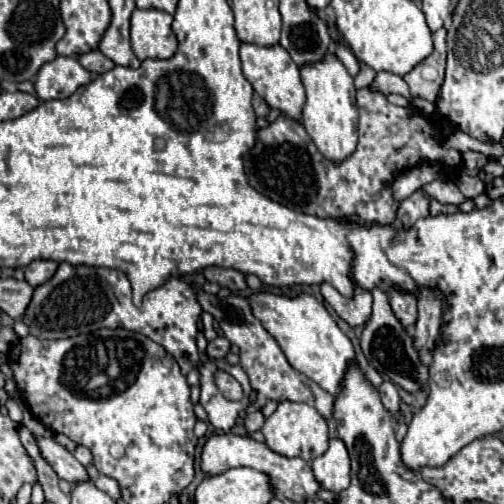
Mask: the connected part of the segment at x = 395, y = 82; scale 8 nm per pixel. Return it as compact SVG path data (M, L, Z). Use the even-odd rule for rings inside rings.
M379 72L379 74L375 76L371 88L373 88L373 92L381 92L381 94L385 94L385 96L387 96L387 94L401 94L401 96L405 96L405 98L411 96L405 80L403 80L401 76L397 76L397 74L391 74L391 72Z

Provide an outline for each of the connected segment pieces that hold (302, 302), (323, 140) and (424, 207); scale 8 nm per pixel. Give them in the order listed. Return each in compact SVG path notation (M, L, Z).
M255 292L247 298L247 302L251 312L261 320L263 328L277 340L289 364L329 394L337 394L347 366L355 362L355 352L353 344L335 324L325 306L307 292L301 292L295 298L273 292Z
M327 54L323 62L303 66L301 80L307 92L307 102L303 106L303 120L307 134L311 136L317 150L335 164L341 164L347 156L355 152L357 146L357 106L355 106L355 86L353 78L335 54Z
M415 190L399 204L397 220L403 228L413 228L413 224L425 216L429 216L429 194L425 194L423 190Z

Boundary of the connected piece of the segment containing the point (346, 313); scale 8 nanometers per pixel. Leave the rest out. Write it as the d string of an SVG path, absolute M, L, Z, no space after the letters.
M327 282L321 284L321 294L349 326L363 326L371 316L371 292L363 290L357 284L355 284L355 292L351 298L341 296Z

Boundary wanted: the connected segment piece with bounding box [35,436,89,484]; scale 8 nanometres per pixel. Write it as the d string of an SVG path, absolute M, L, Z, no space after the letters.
M35 436L35 442L39 446L41 456L49 462L49 466L57 472L59 478L63 478L63 480L67 480L71 484L77 484L81 480L89 480L87 470L75 460L75 456L67 448L57 444L53 438Z

